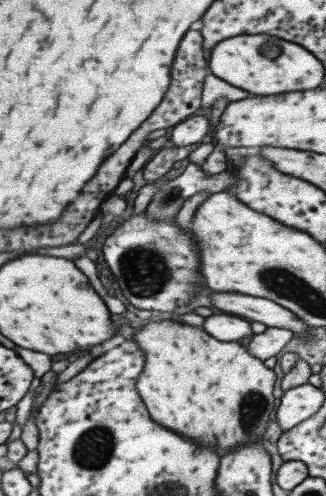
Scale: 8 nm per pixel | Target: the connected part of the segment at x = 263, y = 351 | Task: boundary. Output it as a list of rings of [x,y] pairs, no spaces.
[[[266,327],[262,333],[252,334],[252,338],[245,348],[249,354],[261,359],[277,355],[293,336],[291,329],[283,327]]]

